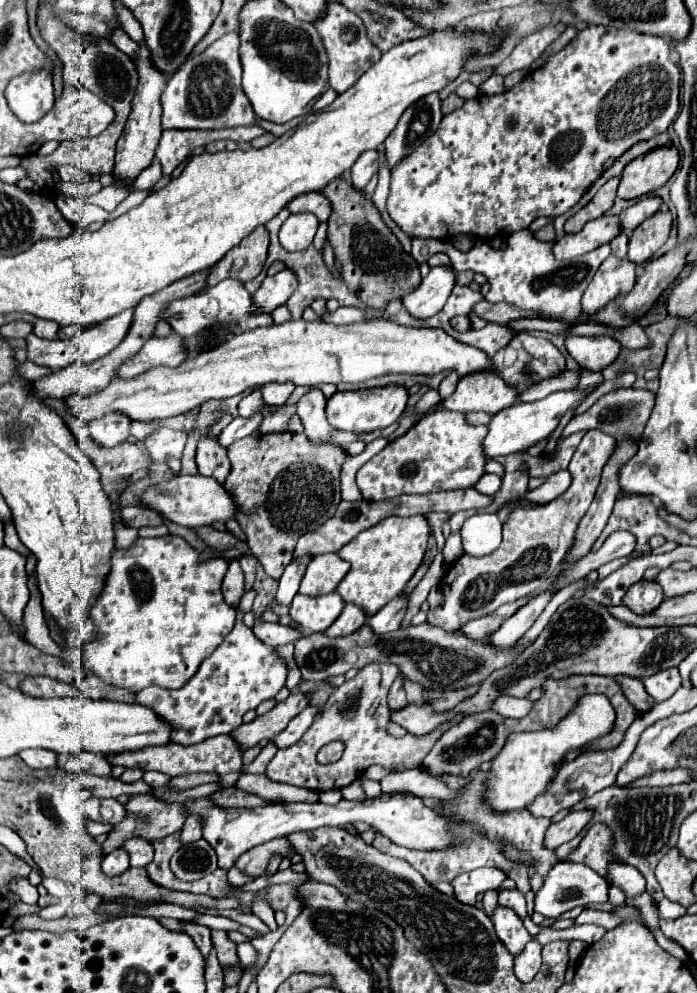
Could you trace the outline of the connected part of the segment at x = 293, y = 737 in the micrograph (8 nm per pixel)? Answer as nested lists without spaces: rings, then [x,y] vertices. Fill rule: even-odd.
[[[306,707],[306,711],[300,711],[292,721],[290,725],[286,727],[286,731],[282,731],[280,735],[276,735],[272,741],[278,745],[278,747],[290,747],[292,743],[300,741],[300,737],[306,733],[306,729],[314,723],[318,715],[318,707]]]

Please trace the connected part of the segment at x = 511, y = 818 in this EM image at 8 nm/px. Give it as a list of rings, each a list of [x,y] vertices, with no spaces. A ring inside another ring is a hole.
[[[477,771],[470,783],[466,783],[462,789],[462,795],[452,797],[452,799],[440,799],[438,809],[434,809],[434,813],[438,817],[442,817],[446,823],[450,823],[450,827],[454,827],[454,841],[452,847],[446,849],[438,849],[438,851],[416,851],[416,849],[406,849],[400,845],[394,845],[388,837],[384,835],[376,835],[374,839],[374,847],[378,847],[378,851],[398,857],[398,859],[406,859],[416,871],[422,871],[424,879],[428,883],[438,883],[438,881],[452,881],[456,875],[464,873],[464,871],[472,871],[476,867],[502,867],[508,878],[516,883],[516,888],[523,894],[531,890],[529,883],[529,873],[538,873],[540,877],[546,877],[548,871],[558,863],[558,855],[556,849],[548,849],[542,841],[546,835],[546,829],[550,827],[550,819],[548,817],[534,817],[530,815],[530,811],[511,811],[510,813],[496,813],[492,811],[486,803],[484,803],[484,779],[485,772]],[[504,845],[512,845],[516,851],[524,853],[528,857],[528,861],[512,861],[508,859],[502,849]],[[444,865],[446,873],[438,873],[438,867]]]

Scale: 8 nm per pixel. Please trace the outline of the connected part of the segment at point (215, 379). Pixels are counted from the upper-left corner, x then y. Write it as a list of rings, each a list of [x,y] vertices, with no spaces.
[[[300,319],[234,335],[216,349],[188,357],[180,367],[158,367],[138,379],[118,377],[98,395],[72,395],[66,401],[70,411],[84,423],[110,411],[122,411],[134,421],[156,421],[190,411],[208,399],[226,399],[272,381],[292,381],[294,385],[338,385],[362,383],[390,373],[436,375],[444,369],[456,371],[460,377],[478,371],[494,371],[484,351],[456,341],[442,329],[402,327],[394,321],[332,325]]]

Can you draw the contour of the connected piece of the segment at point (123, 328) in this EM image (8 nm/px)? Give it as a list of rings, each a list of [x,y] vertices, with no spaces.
[[[122,311],[122,315],[116,315],[114,319],[106,319],[94,327],[88,327],[84,333],[72,337],[72,339],[56,339],[56,341],[48,341],[48,339],[42,339],[42,337],[36,337],[34,333],[30,333],[26,337],[26,343],[28,343],[28,351],[26,351],[26,357],[28,361],[32,363],[38,363],[38,365],[48,365],[52,369],[60,369],[60,367],[68,367],[70,363],[76,361],[82,361],[82,363],[92,363],[104,355],[108,355],[114,347],[118,347],[118,343],[124,339],[128,327],[130,327],[130,319],[132,319],[132,311]]]

